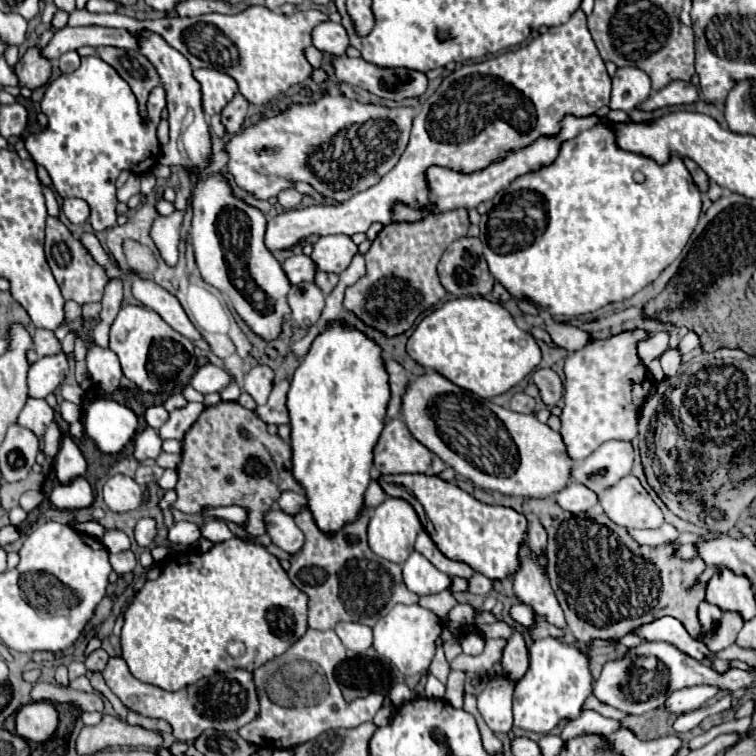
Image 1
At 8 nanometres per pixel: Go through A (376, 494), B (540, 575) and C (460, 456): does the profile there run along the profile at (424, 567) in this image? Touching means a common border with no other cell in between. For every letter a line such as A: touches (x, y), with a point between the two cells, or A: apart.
A: apart
B: apart
C: apart

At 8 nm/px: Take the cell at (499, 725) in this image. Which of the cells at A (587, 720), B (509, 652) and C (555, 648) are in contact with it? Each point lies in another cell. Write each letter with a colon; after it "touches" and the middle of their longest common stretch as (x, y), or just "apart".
A: apart
B: touches (509, 677)
C: touches (511, 703)

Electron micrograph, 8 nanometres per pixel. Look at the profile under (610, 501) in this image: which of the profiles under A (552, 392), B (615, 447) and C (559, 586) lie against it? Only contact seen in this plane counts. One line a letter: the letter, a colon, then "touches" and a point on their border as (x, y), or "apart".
A: apart
B: touches (614, 484)
C: touches (612, 521)

